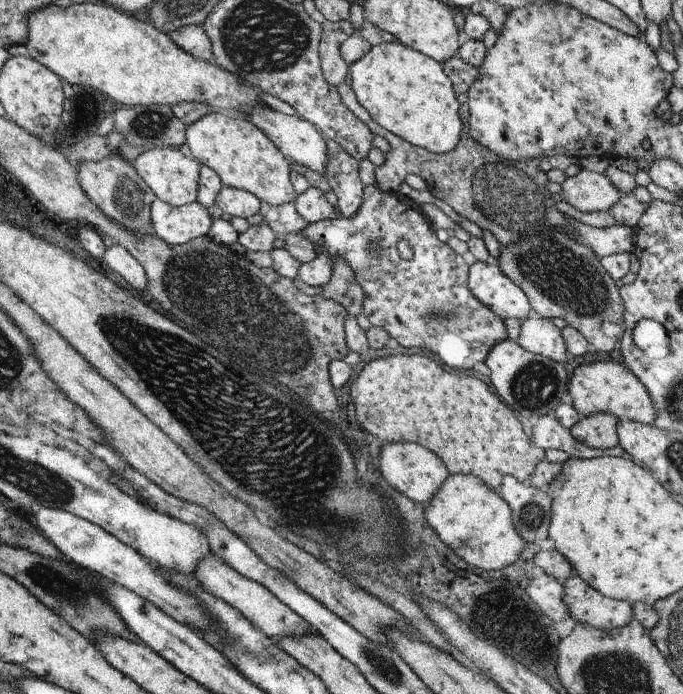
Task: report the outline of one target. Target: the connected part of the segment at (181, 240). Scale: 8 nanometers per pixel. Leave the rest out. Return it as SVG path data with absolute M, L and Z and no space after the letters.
M157 198L151 204L151 223L164 242L181 245L205 237L214 221L207 207L197 201L175 207Z

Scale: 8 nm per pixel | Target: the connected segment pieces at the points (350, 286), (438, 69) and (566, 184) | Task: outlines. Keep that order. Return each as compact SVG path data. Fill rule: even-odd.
M338 257L333 265L331 279L323 286L322 295L339 302L342 306L346 307L350 315L357 317L358 314L363 312L366 289L361 286L360 279L351 269L351 266L342 257Z
M400 41L382 42L372 48L349 67L348 82L358 102L382 128L410 144L428 149L433 153L447 153L454 150L465 126L458 115L458 100L450 77L444 72L443 63L436 62Z
M581 168L576 176L568 177L561 184L557 198L588 215L594 211L608 211L621 196L606 174Z

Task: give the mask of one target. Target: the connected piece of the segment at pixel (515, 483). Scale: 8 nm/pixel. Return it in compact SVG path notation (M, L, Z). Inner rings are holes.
M508 475L497 492L510 505L514 526L526 542L549 537L552 499L546 490Z

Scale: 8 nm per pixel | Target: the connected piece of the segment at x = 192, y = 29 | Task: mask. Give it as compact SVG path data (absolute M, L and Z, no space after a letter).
M188 25L170 32L170 38L188 54L201 61L213 61L212 43L202 26Z

